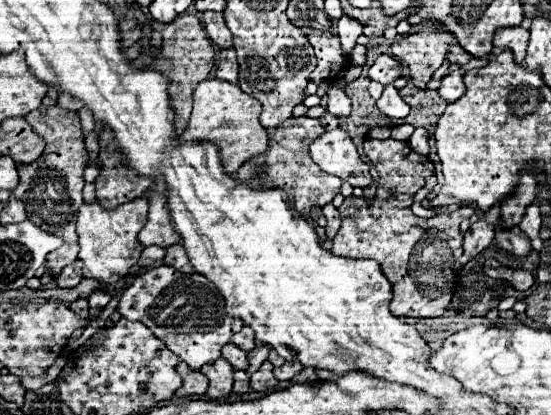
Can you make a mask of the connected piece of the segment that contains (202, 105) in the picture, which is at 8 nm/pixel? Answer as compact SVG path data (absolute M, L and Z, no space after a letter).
M205 79L195 91L193 91L193 111L191 119L181 135L181 141L215 141L221 159L225 165L225 171L233 175L247 159L265 153L271 139L267 137L267 131L263 125L259 125L259 113L263 107L255 97L243 93L239 85L219 79Z

